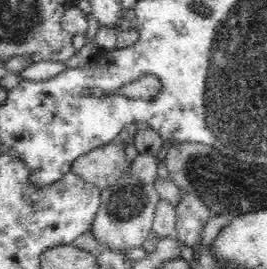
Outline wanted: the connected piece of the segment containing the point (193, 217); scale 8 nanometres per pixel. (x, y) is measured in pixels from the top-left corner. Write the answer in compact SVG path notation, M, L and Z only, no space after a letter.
M180 189L183 200L175 206L177 220L175 225L175 238L181 244L198 250L201 244L201 234L205 223L211 216L210 209L195 195Z

